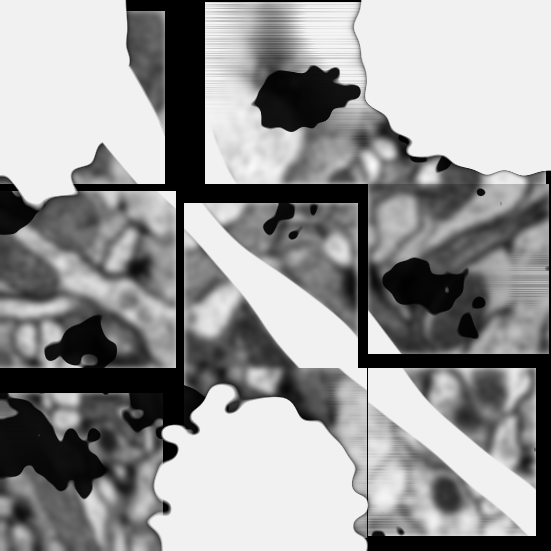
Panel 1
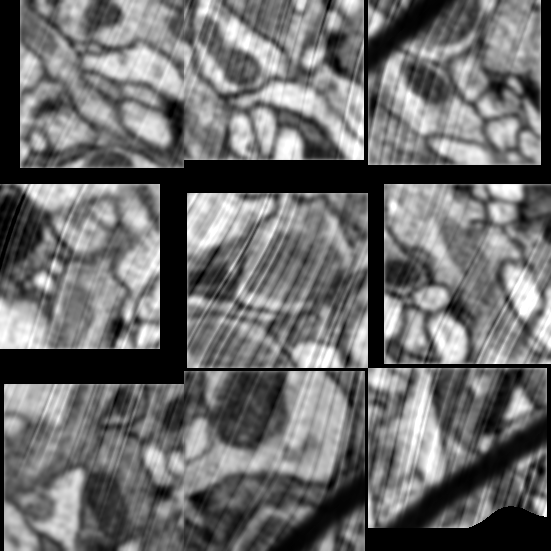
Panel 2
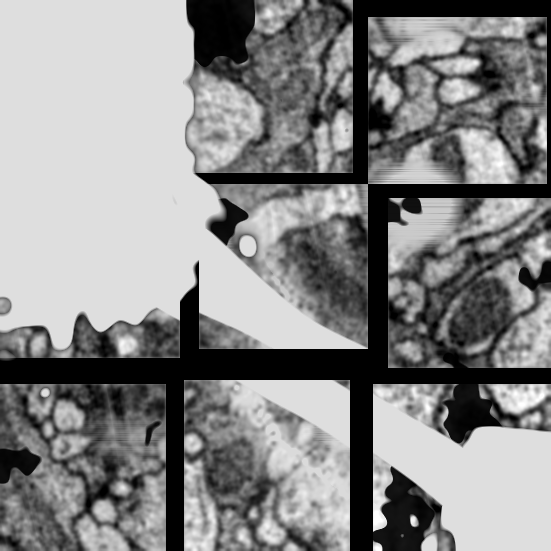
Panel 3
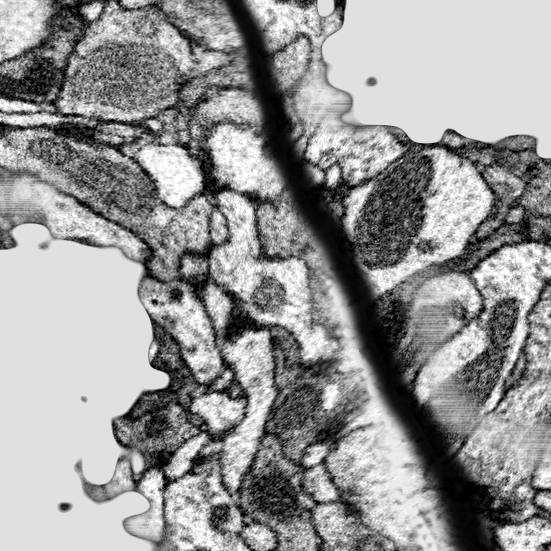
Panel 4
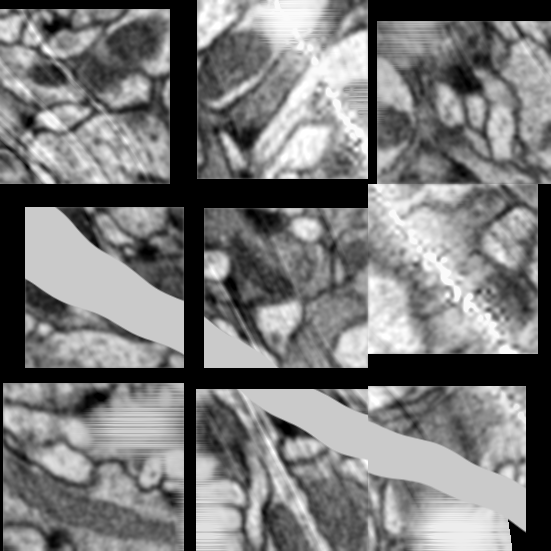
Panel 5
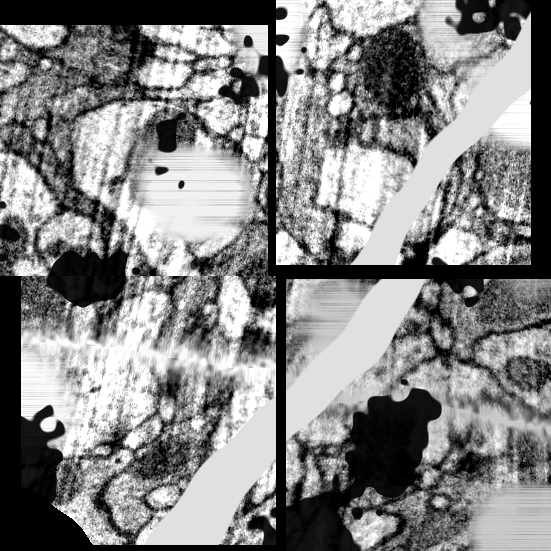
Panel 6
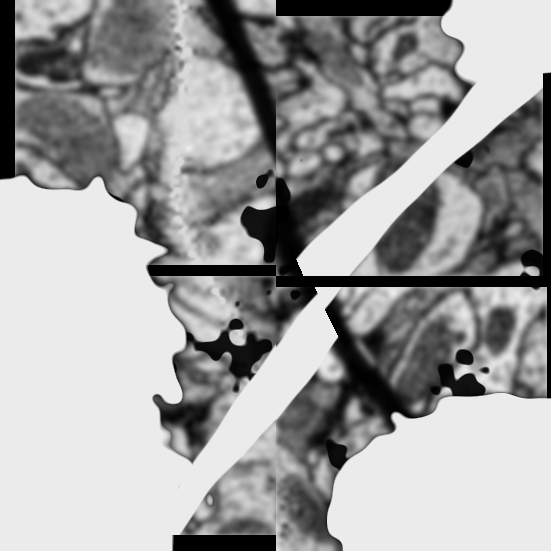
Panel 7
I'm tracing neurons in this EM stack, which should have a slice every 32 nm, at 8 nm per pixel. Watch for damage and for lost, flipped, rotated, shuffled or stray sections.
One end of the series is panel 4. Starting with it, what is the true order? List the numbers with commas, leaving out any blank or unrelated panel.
4, 6, 2, 7, 5, 1, 3

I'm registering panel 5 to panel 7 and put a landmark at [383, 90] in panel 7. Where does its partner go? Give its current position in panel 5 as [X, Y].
[504, 157]

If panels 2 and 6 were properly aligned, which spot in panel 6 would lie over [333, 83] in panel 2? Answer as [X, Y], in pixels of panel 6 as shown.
[416, 347]

